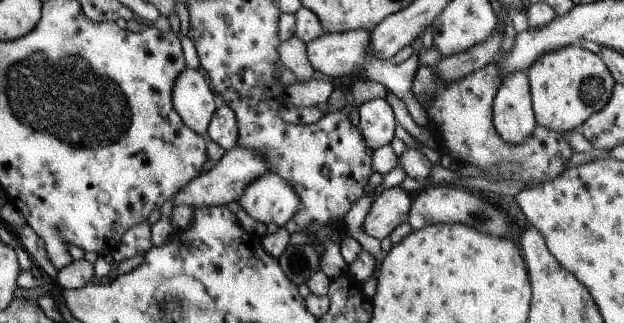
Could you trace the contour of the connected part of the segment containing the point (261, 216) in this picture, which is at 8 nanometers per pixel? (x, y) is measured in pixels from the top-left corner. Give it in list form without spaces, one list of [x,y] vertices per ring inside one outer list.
[[[265,173],[255,178],[237,199],[241,209],[266,227],[270,224],[282,228],[293,217],[299,201],[293,189],[277,175]]]

